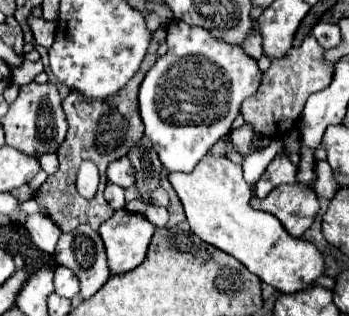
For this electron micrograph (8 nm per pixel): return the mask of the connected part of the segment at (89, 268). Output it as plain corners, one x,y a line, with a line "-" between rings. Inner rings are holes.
80,225
76,231
60,235
56,245
56,263
74,271
80,279
80,295
92,297
110,277
104,243
90,225

